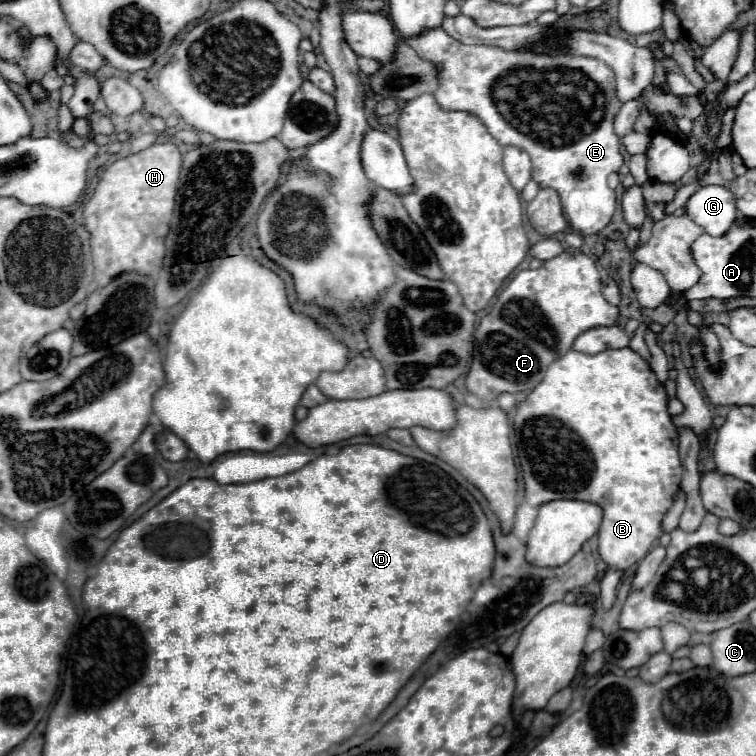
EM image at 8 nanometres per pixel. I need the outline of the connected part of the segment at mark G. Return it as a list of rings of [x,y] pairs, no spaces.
[[[702,186],[690,196],[686,214],[712,236],[722,236],[736,220],[736,200],[726,186]]]

